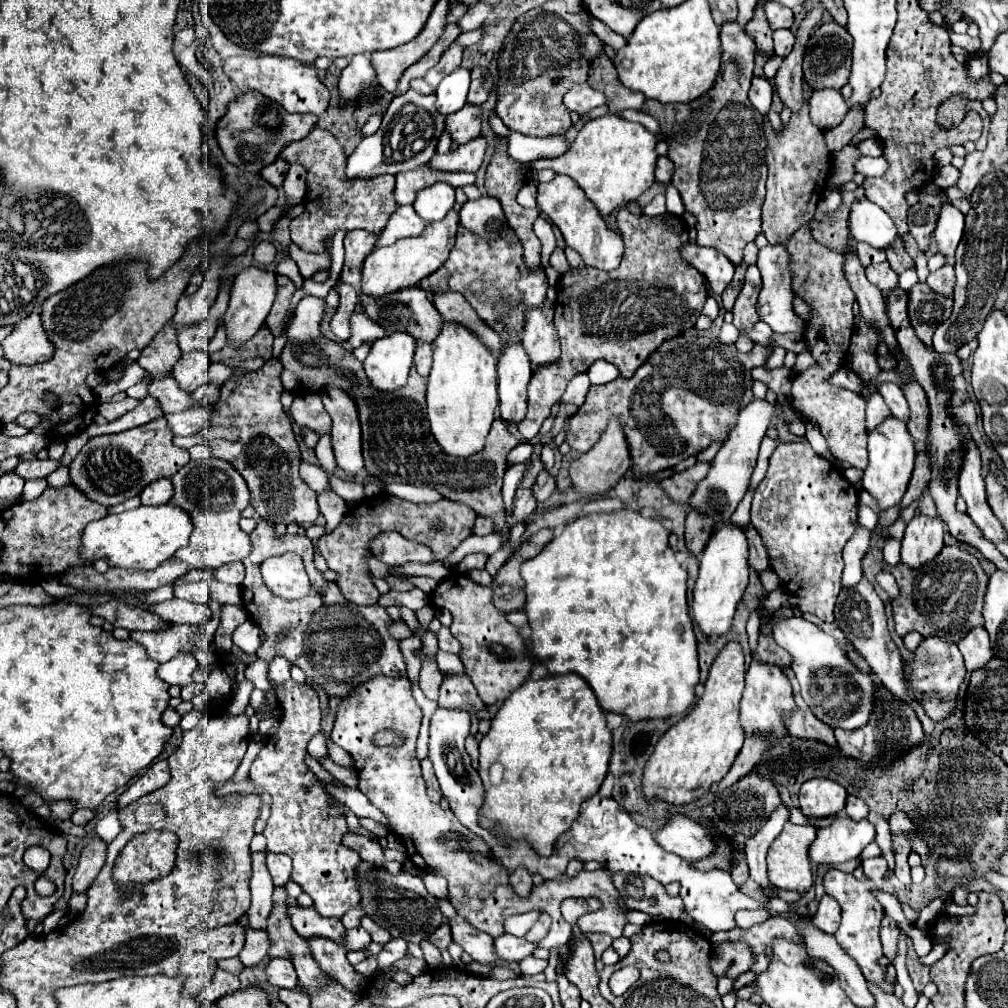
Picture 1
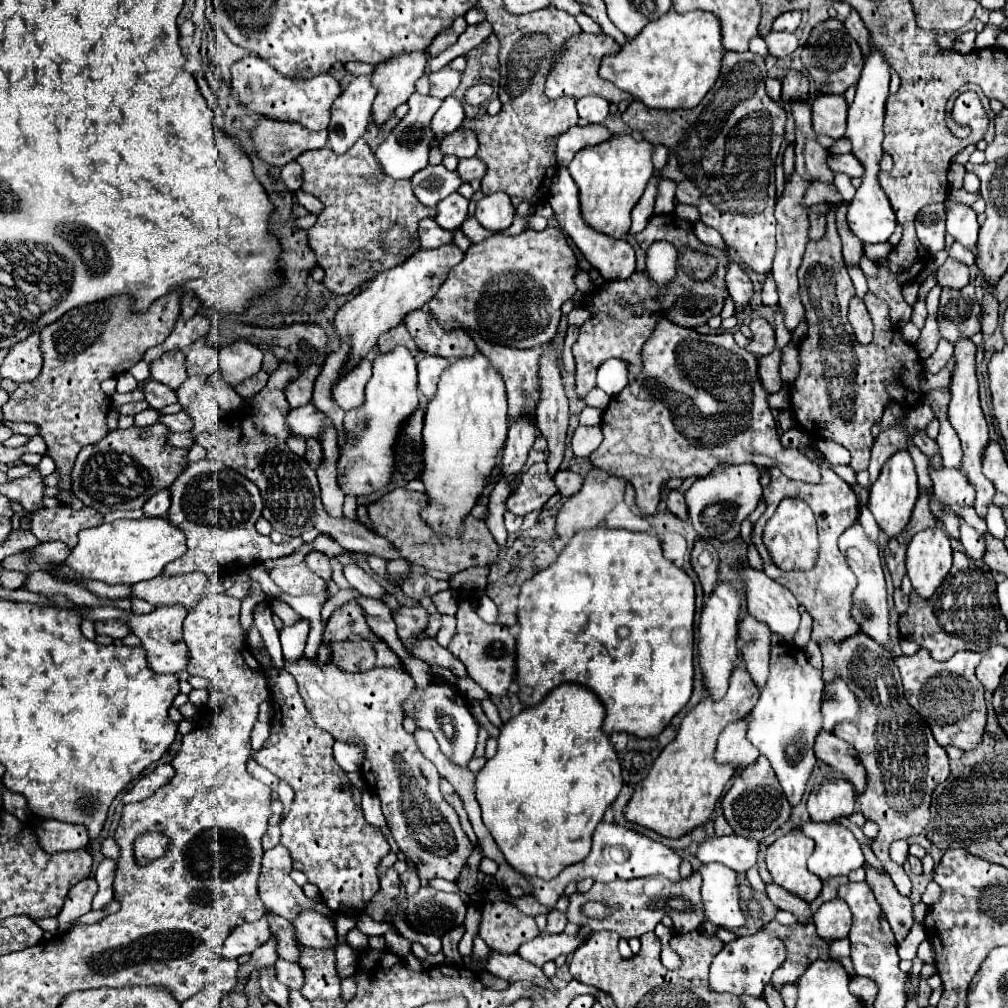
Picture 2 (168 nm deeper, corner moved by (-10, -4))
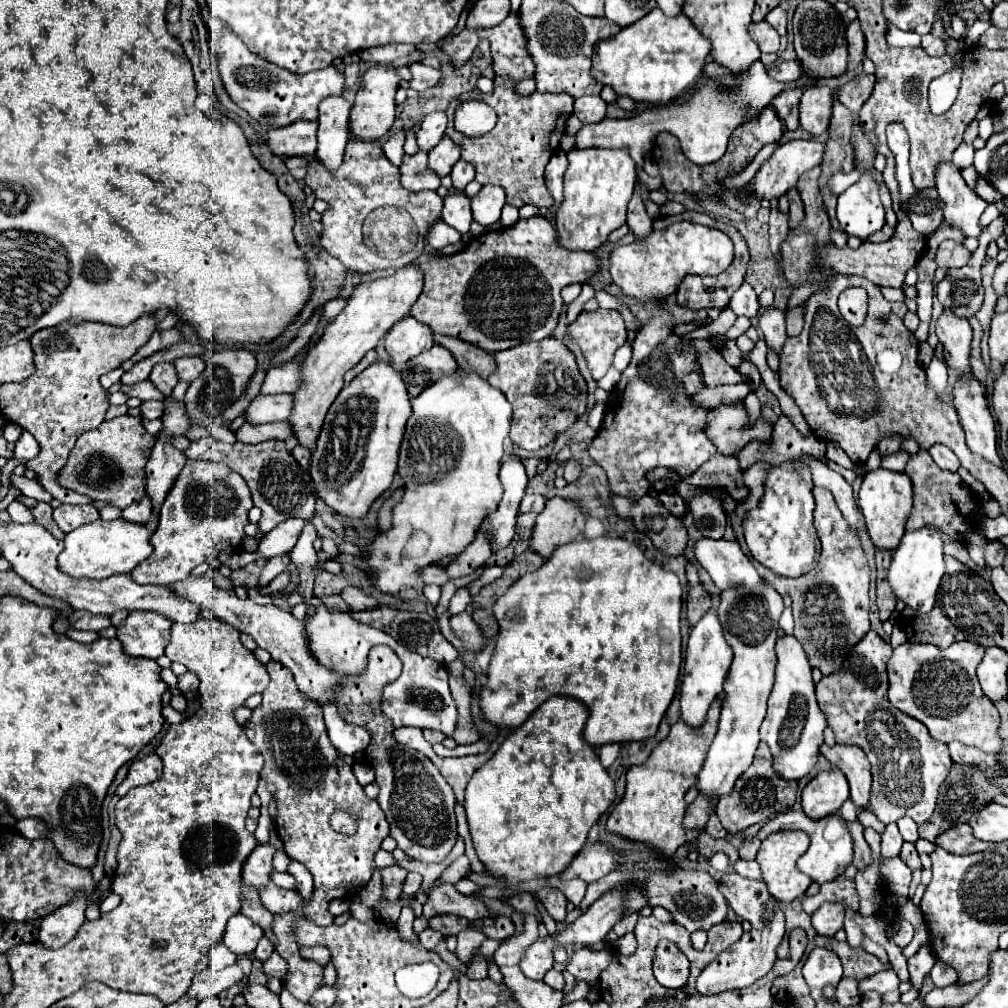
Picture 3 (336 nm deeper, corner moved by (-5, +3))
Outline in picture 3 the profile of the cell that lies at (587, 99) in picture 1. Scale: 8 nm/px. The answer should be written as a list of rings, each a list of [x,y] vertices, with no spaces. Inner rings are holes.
[[[584,95],[574,101],[574,115],[580,119],[582,125],[598,123],[606,117],[606,103],[598,95]]]

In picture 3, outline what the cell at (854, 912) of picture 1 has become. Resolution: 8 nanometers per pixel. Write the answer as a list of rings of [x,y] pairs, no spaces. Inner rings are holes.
[[[846,911],[844,929],[846,929],[846,935],[848,935],[848,943],[850,943],[852,947],[860,947],[860,943],[862,943],[862,939],[864,939],[866,935],[864,935],[862,929],[854,923],[854,913],[852,913],[852,911]]]

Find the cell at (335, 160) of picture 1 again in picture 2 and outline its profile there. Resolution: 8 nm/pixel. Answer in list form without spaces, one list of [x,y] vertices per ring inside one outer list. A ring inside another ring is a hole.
[[[363,138],[343,156],[335,156],[329,148],[319,148],[303,152],[297,162],[303,168],[301,190],[317,196],[325,204],[315,226],[307,230],[307,240],[317,256],[317,264],[325,270],[323,286],[331,294],[349,294],[359,284],[371,280],[375,272],[393,268],[403,260],[403,256],[387,256],[387,252],[379,248],[379,232],[383,232],[387,224],[407,224],[407,232],[415,236],[417,222],[435,216],[435,208],[427,208],[415,198],[409,180],[393,180],[379,172],[373,150]]]

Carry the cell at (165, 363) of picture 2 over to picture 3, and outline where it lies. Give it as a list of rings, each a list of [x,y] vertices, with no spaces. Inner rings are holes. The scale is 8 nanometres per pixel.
[[[158,363],[154,365],[152,373],[150,373],[150,381],[156,385],[156,389],[164,395],[170,395],[174,385],[178,383],[178,377],[176,377],[176,369],[172,363]]]

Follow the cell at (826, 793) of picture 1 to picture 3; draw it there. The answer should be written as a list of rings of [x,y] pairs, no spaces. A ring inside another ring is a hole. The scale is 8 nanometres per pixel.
[[[840,769],[818,773],[802,791],[802,809],[808,817],[826,817],[838,813],[842,803],[850,799],[848,781]]]

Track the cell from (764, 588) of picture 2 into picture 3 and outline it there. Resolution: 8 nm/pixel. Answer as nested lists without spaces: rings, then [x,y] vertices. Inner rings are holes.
[[[702,537],[696,541],[694,547],[698,563],[710,573],[714,585],[724,591],[728,587],[756,587],[760,585],[760,575],[750,563],[750,559],[742,553],[740,545],[736,541],[714,541],[708,537]]]

